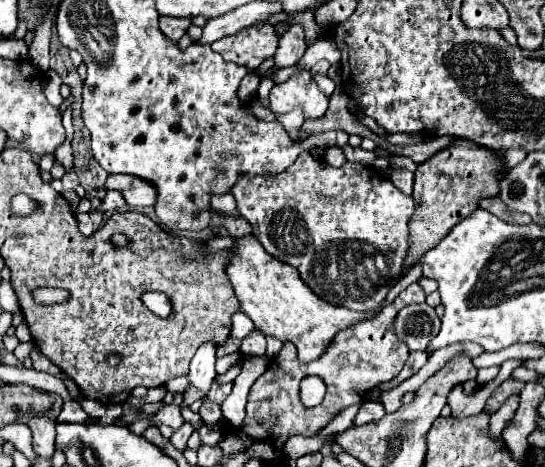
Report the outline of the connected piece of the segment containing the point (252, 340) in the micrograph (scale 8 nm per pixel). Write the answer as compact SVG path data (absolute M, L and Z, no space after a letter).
M253 330L247 338L243 338L243 344L241 344L241 352L243 352L245 356L247 356L247 354L263 356L263 354L265 354L265 348L267 348L265 336L263 336L259 330Z

